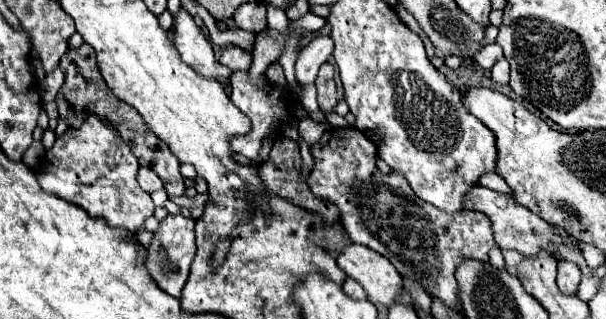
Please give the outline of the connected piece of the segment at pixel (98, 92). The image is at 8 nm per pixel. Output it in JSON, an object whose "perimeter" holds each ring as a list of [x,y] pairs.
{"perimeter":[[[82,44],[80,48],[70,48],[60,58],[60,68],[64,70],[64,84],[56,94],[56,104],[58,104],[58,112],[60,112],[62,120],[66,120],[66,124],[70,128],[80,128],[88,116],[92,116],[92,114],[104,116],[118,130],[120,138],[124,142],[128,142],[128,146],[130,146],[132,154],[138,158],[138,162],[158,174],[158,178],[164,182],[166,192],[170,196],[182,196],[184,194],[184,180],[180,176],[178,158],[174,158],[172,152],[166,148],[166,144],[146,128],[146,124],[142,122],[142,118],[138,116],[138,112],[134,108],[130,108],[126,102],[118,100],[110,92],[110,88],[106,86],[104,78],[100,76],[100,70],[96,66],[94,48],[90,44]]]}

